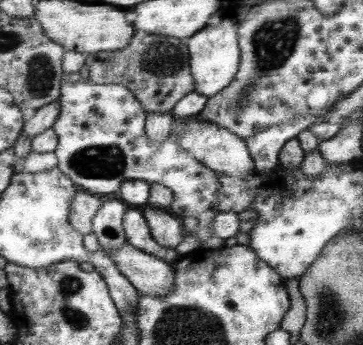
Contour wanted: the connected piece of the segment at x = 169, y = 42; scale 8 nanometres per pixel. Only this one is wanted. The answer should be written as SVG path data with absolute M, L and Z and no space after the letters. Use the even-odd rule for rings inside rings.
M138 31L132 42L119 51L101 51L85 55L85 66L89 71L87 80L93 84L121 85L133 93L140 102L145 114L152 112L169 112L177 100L194 90L191 74L190 54L185 41L171 36L149 35Z

